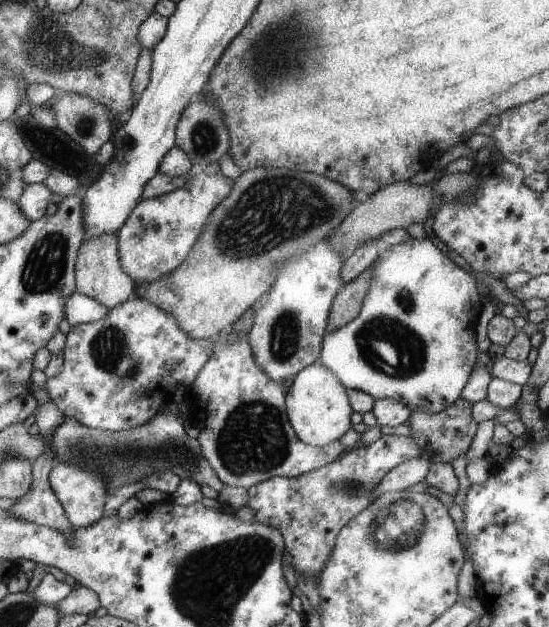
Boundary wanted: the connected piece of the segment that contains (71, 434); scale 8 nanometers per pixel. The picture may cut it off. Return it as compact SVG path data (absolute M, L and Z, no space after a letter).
M183 398L177 401L178 416L156 413L148 422L127 431L108 432L91 429L77 420L66 417L51 434L49 448L52 451L52 466L56 463L77 462L80 467L97 469L105 479L105 489L111 494L123 484L134 484L149 473L171 470L179 479L209 486L218 492L224 488L212 467L202 456L197 439L186 435L182 419L188 414Z

